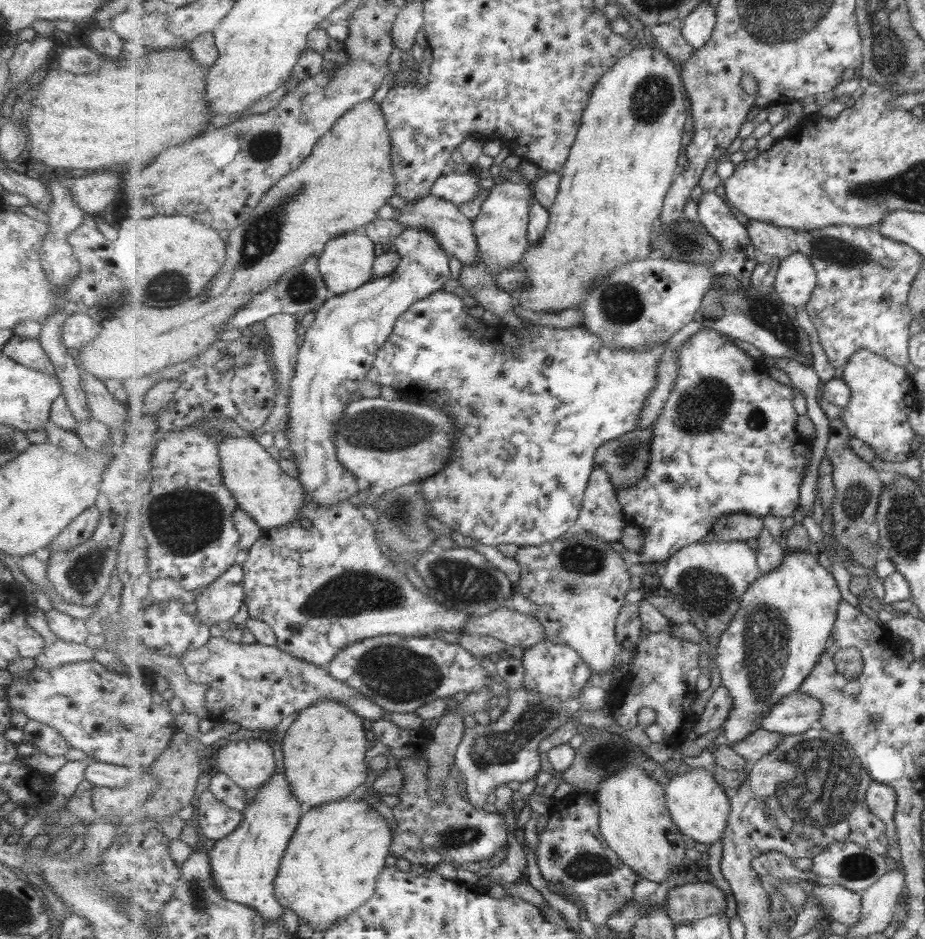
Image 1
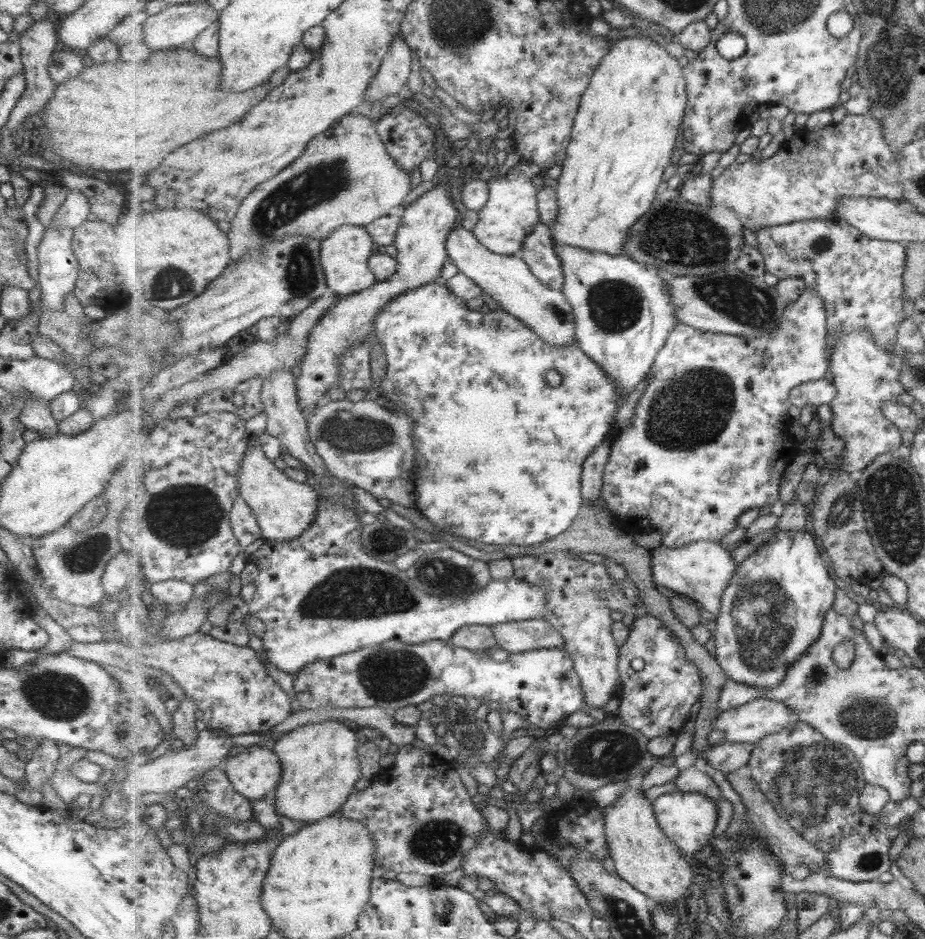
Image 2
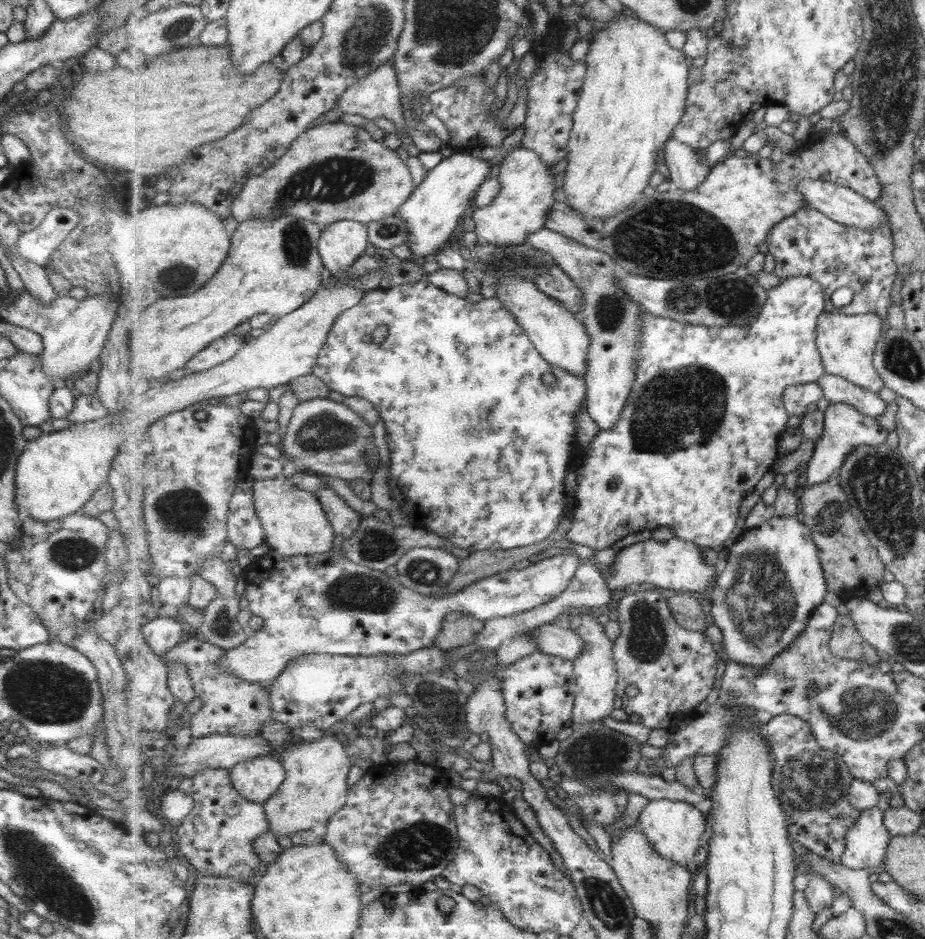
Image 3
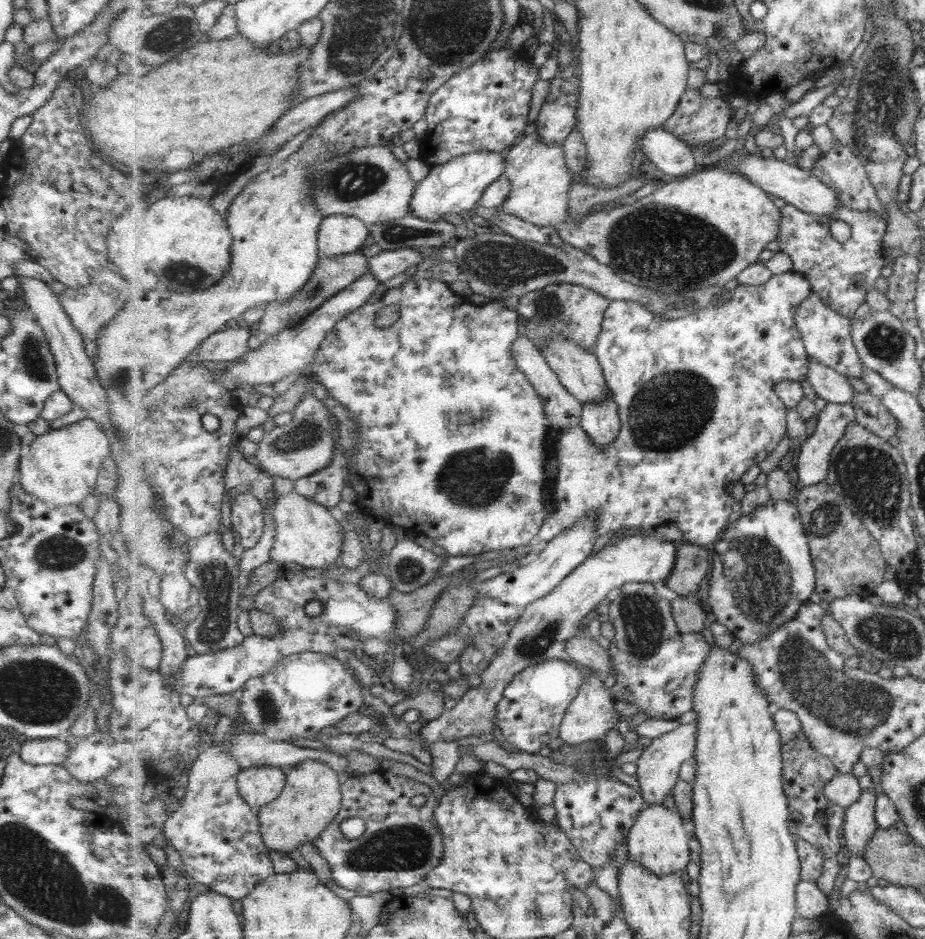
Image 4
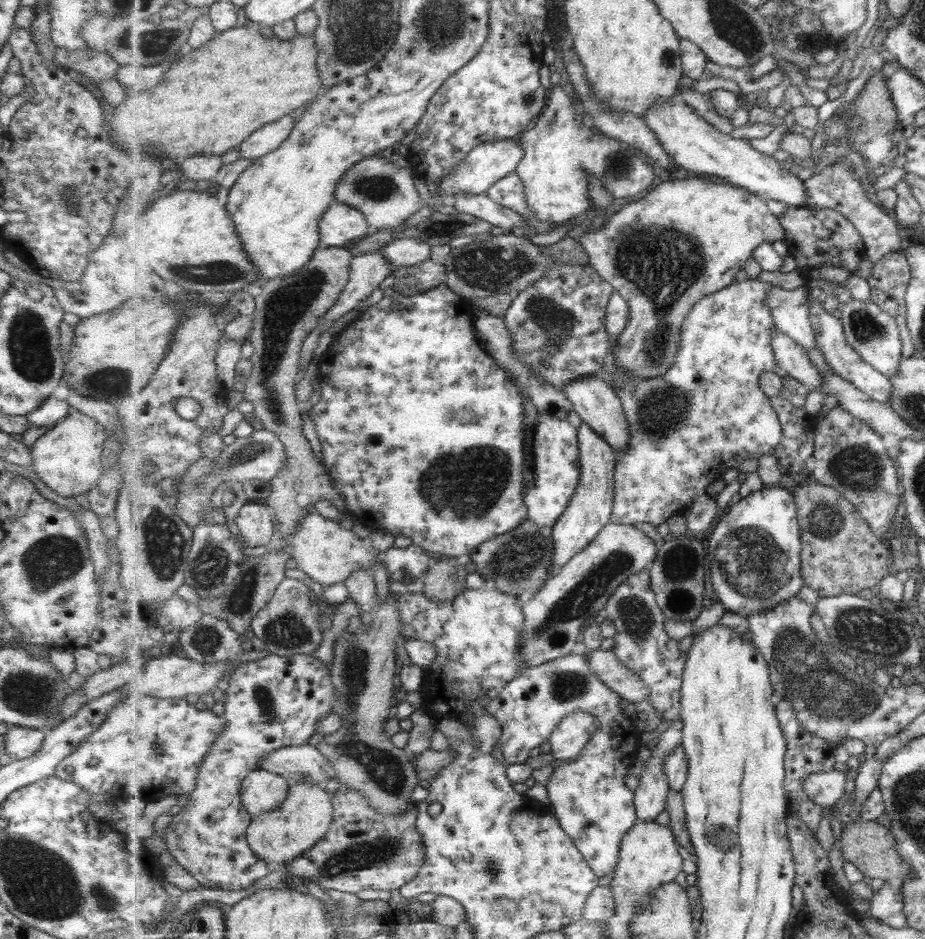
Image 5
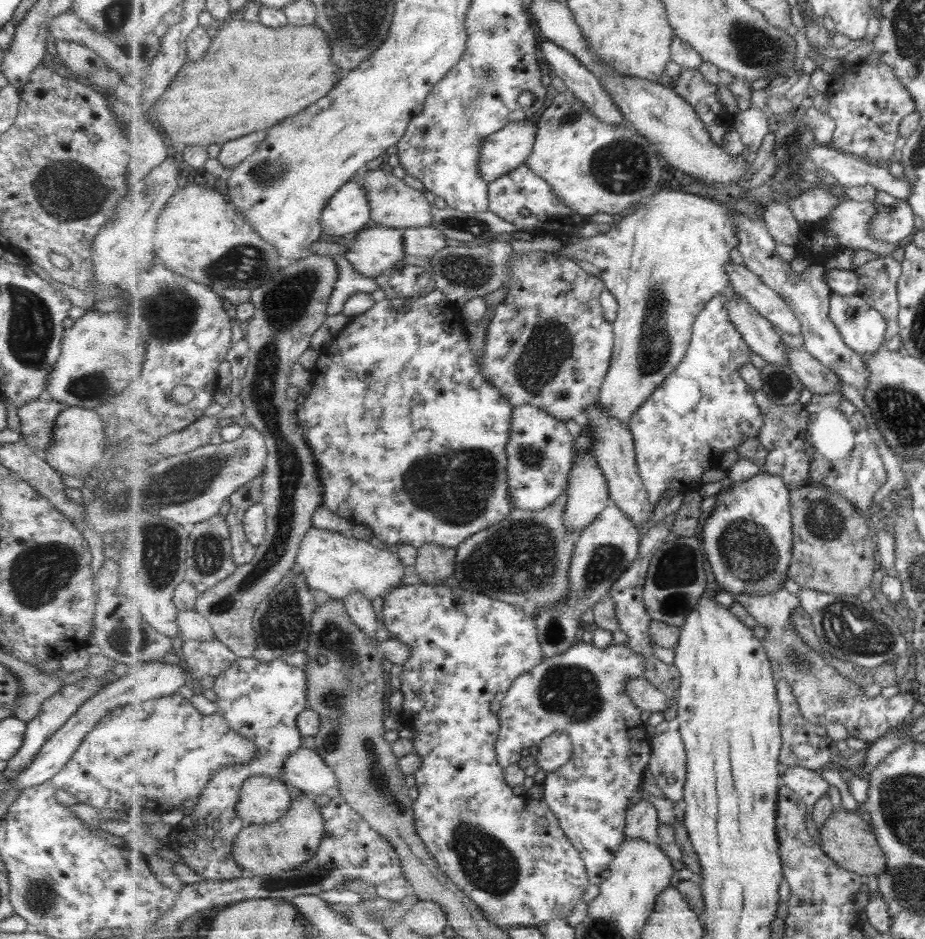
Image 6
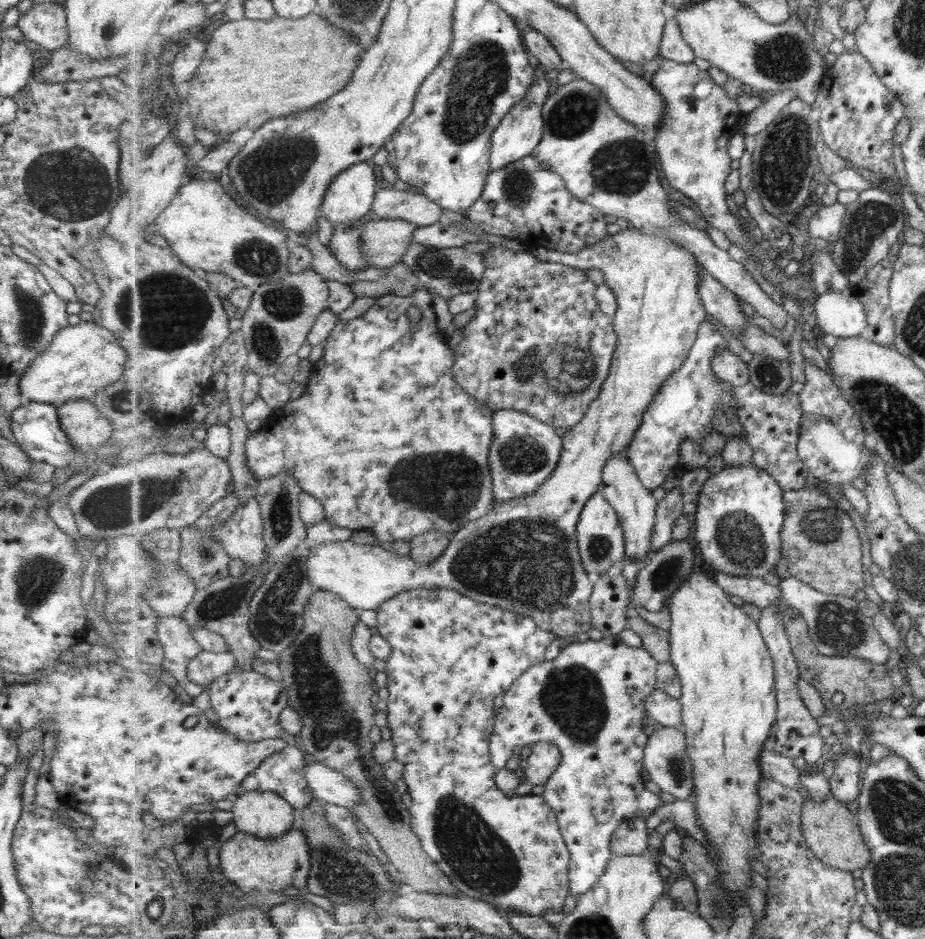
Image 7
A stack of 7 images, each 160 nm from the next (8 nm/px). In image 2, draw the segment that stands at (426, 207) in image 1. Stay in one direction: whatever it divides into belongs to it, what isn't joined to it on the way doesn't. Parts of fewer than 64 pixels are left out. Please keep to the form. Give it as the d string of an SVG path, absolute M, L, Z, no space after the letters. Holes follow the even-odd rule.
M459 224L451 231L447 248L461 274L475 281L504 311L520 318L545 342L569 346L576 341L576 315L565 294L541 282L520 255L505 256L492 252L471 230L465 230Z

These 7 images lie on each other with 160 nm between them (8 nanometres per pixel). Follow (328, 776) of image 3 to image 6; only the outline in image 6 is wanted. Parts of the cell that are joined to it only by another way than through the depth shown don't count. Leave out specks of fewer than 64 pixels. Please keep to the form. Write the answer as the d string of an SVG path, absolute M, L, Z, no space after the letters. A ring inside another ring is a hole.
M310 794L299 795L292 799L289 812L277 822L251 824L245 826L236 838L236 858L240 867L250 876L265 876L295 870L315 857L316 851L324 840L327 820L321 806L317 806Z

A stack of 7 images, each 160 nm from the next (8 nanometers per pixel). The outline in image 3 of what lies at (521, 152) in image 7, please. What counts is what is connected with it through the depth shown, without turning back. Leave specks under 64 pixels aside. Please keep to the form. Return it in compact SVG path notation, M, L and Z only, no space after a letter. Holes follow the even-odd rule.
M453 152L428 172L428 177L413 191L409 200L400 208L400 216L409 226L409 239L405 246L411 250L412 258L422 260L427 255L443 250L459 222L469 210L471 198L488 179L491 166L486 160L475 158L469 153Z

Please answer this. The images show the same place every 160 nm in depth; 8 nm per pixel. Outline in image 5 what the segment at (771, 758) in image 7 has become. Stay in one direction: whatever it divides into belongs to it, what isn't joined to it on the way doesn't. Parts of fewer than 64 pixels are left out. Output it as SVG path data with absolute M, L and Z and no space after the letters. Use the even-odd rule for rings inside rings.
M844 767L836 770L821 772L821 774L811 774L805 780L805 791L813 802L825 807L837 807L839 798L845 796L845 786L847 786L847 771Z

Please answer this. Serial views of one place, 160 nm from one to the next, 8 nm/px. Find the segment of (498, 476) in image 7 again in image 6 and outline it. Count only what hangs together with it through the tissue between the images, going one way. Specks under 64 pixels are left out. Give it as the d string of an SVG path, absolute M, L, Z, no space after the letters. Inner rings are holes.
M527 404L514 408L512 420L512 436L509 437L508 485L515 508L521 510L545 510L556 505L560 496L568 488L570 472L577 458L576 438L565 422L549 414L547 410Z

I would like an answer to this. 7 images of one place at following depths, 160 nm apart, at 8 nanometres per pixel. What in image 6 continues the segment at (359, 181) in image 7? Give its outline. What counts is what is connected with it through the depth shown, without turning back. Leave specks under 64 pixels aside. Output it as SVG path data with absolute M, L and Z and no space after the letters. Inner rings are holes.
M353 178L332 196L322 214L321 227L327 239L350 238L373 224L368 194Z

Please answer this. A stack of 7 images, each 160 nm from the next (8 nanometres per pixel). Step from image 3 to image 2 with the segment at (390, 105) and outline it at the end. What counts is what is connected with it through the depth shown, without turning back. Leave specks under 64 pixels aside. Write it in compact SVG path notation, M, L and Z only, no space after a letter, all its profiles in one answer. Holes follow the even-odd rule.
M399 34L384 58L378 75L372 78L366 90L366 100L383 102L391 94L398 95L401 88L408 84L414 55L410 44L407 44L403 35Z

